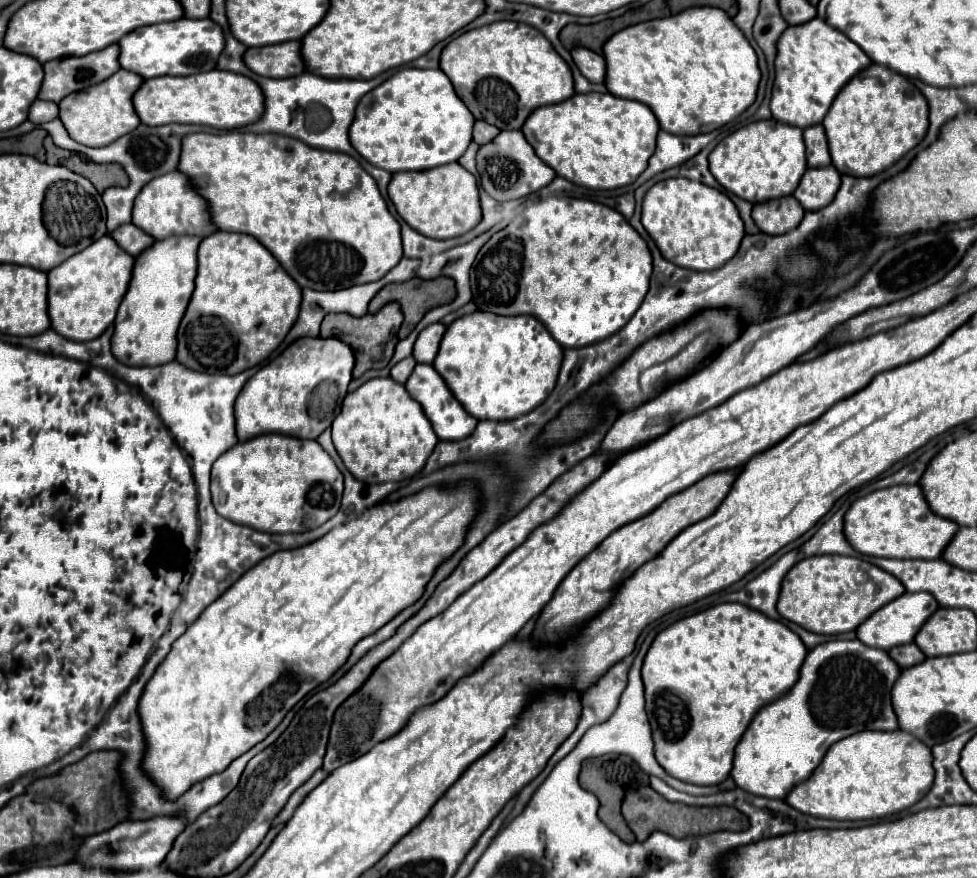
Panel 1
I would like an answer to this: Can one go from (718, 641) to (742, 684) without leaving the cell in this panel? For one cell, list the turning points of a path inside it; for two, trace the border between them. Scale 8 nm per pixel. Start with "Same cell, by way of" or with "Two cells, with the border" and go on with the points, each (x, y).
Same cell, by way of (740, 669), (738, 681)

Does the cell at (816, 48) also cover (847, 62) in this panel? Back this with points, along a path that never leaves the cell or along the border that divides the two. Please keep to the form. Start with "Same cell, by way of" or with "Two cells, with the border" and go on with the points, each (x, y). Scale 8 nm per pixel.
Same cell, by way of (832, 55)

